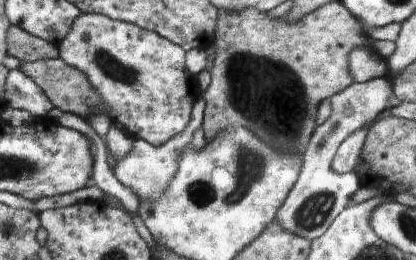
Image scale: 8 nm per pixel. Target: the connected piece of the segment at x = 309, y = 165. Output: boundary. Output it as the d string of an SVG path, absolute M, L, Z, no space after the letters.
M384 73L372 80L350 85L341 93L329 99L331 113L321 125L314 129L309 145L302 156L301 167L294 186L288 192L285 201L276 213L275 220L291 233L306 237L309 241L322 236L334 219L350 203L351 196L361 187L359 176L349 173L337 173L332 161L338 147L359 128L370 126L378 120L377 116L393 102L393 83Z

